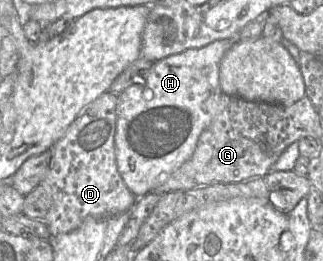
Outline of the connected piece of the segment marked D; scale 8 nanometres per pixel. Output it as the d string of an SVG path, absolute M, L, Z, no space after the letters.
M111 92L100 95L84 108L51 150L51 160L43 185L51 195L51 207L44 221L52 237L77 229L89 217L111 217L130 211L137 199L124 184L117 170L114 136L117 121L118 96Z

